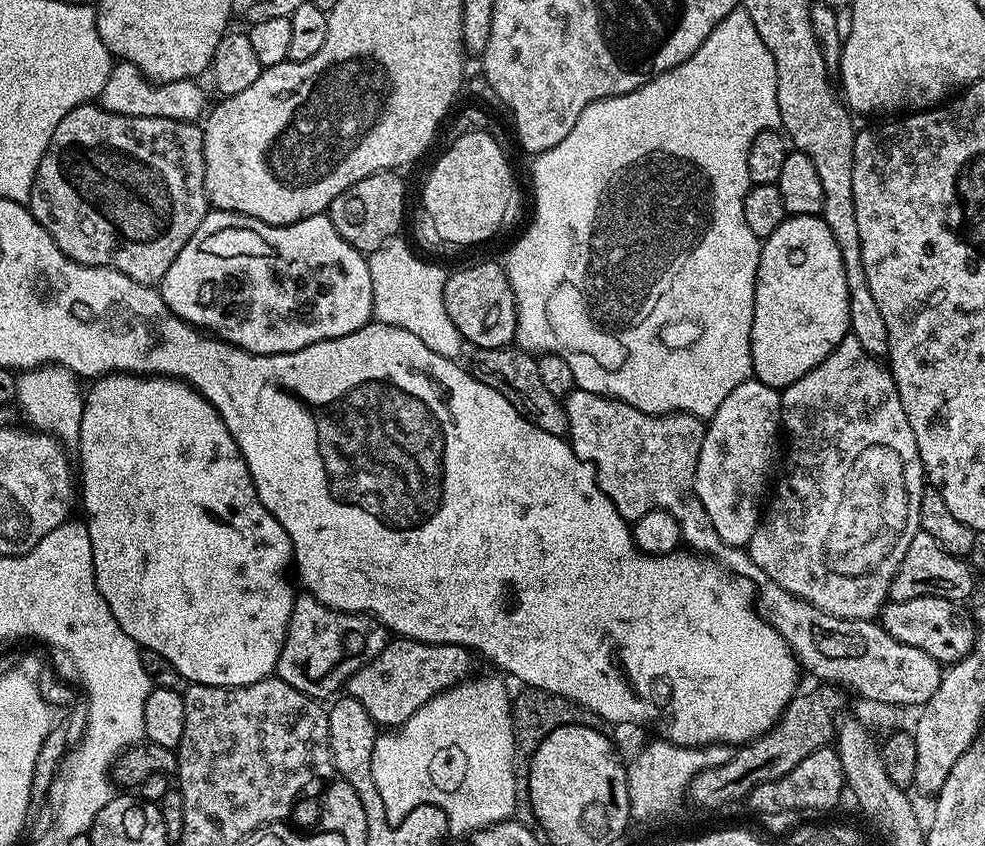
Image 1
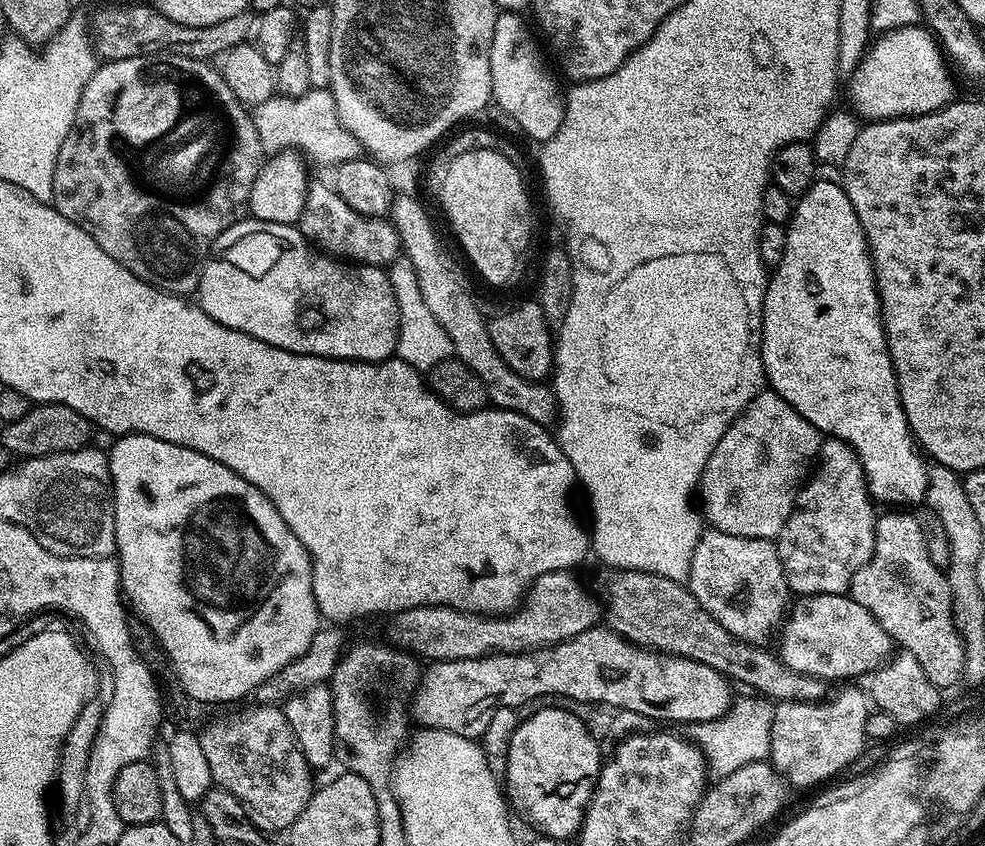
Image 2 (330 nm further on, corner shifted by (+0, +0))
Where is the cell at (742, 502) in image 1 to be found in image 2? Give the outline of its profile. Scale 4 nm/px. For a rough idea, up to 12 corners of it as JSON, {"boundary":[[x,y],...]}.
{"boundary":[[758,393],[702,470],[718,532],[775,541],[822,434]]}

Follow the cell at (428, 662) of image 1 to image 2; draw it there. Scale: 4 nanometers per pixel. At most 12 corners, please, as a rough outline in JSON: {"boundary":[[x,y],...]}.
{"boundary":[[607,626],[530,652],[429,663],[425,729],[483,737],[543,696],[691,726],[725,716],[718,670]]}

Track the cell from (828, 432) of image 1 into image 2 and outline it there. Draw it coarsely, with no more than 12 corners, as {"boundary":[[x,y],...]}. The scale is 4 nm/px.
{"boundary":[[825,439],[774,541],[797,597],[842,596],[878,512],[856,451]]}

